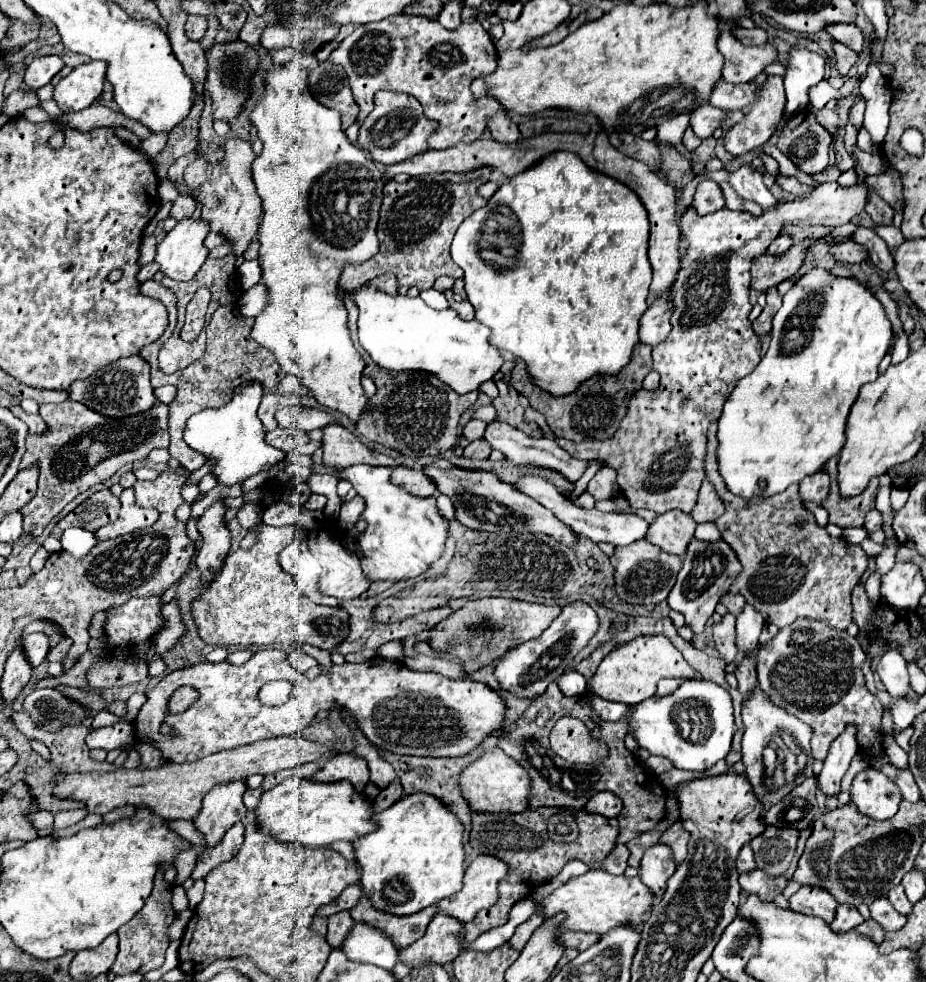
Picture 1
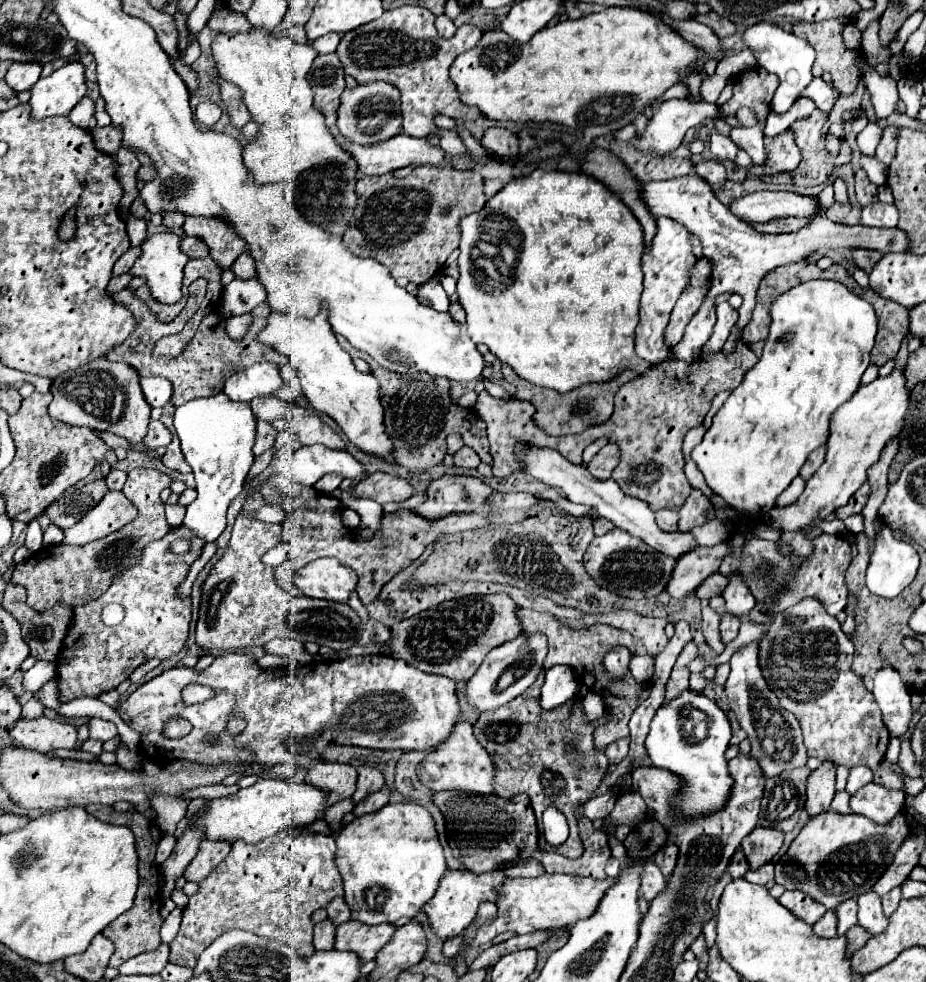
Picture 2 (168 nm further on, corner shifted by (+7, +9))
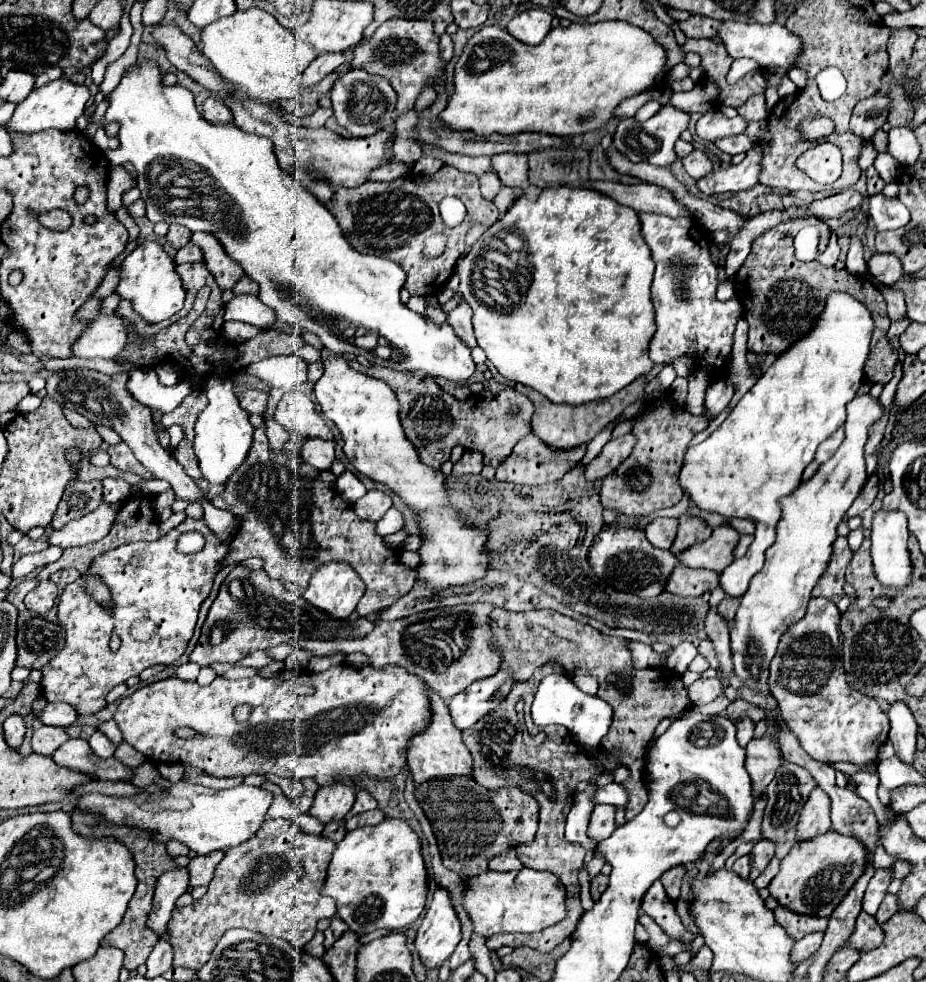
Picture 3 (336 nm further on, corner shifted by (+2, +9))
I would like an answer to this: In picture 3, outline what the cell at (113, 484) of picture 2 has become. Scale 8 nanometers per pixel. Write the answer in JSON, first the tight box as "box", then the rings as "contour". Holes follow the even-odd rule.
{"box":[102,478,130,502],"contour":[[[106,478],[102,484],[104,484],[102,488],[104,502],[122,502],[130,494],[130,486],[120,478]]]}

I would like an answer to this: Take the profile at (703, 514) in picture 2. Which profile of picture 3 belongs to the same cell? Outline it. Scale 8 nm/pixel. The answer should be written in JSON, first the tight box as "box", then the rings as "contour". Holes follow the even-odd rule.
{"box":[670,514,712,554],"contour":[[[682,514],[678,518],[678,536],[670,548],[672,554],[680,554],[684,550],[688,550],[690,546],[694,544],[700,544],[704,542],[706,538],[710,538],[712,534],[712,528],[708,528],[700,518],[692,518],[692,516],[686,516]]]}

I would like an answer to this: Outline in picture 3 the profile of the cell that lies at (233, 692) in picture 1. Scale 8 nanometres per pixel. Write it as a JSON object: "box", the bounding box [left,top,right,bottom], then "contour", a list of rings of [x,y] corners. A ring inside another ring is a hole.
{"box":[116,664,430,780],"contour":[[[338,664],[324,672],[306,672],[290,680],[280,680],[280,674],[276,678],[254,676],[246,680],[226,680],[218,676],[204,688],[196,682],[166,678],[162,682],[142,686],[126,696],[116,710],[116,722],[124,734],[124,740],[148,760],[190,764],[218,778],[274,774],[294,780],[316,776],[362,776],[370,780],[390,780],[406,764],[406,740],[414,732],[426,728],[426,722],[430,722],[430,700],[426,694],[426,684],[422,684],[418,676],[402,672],[402,668],[384,668],[378,672],[372,666]],[[298,680],[314,686],[316,692],[312,696],[296,696],[292,686]],[[240,704],[248,704],[252,708],[246,722],[238,722],[234,718],[234,708]],[[178,726],[192,728],[196,736],[178,738],[174,734]]]}

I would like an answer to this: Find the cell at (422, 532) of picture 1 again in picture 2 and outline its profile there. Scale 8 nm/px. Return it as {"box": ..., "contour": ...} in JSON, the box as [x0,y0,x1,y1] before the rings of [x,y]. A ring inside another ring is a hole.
{"box":[293,446,365,486],"contour":[[[303,446],[293,452],[293,478],[303,486],[313,486],[323,474],[337,472],[353,482],[365,476],[365,466],[349,452],[331,450],[327,446]]]}

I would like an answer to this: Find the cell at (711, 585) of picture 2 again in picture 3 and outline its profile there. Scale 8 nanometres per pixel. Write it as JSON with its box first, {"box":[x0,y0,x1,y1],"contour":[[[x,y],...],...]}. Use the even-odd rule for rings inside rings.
{"box":[664,566,718,596],"contour":[[[676,566],[666,580],[664,592],[678,594],[678,596],[702,596],[708,590],[718,586],[718,574],[706,570],[692,570],[686,566]]]}

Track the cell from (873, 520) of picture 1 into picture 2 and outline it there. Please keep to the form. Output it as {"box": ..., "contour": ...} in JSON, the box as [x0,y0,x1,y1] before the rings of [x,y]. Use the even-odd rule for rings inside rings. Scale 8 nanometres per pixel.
{"box":[845,514,865,534],"contour":[[[853,514],[851,518],[847,518],[845,520],[845,526],[847,526],[847,530],[849,532],[853,532],[853,534],[861,534],[863,530],[865,530],[865,520],[863,520],[863,514]]]}

